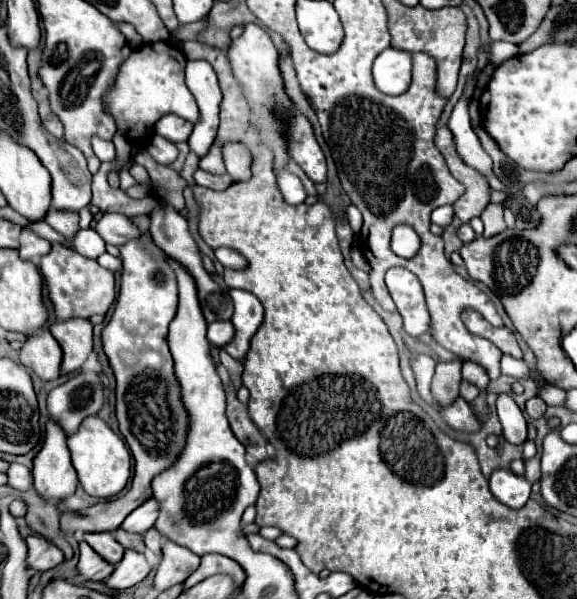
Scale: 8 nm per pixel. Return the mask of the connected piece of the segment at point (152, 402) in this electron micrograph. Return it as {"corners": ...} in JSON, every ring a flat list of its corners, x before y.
{"corners":[[141,214,131,218,133,224,141,230,141,236,123,244,121,250,121,260,123,260,123,274,121,274,121,288,117,296,117,304,113,310,113,316,109,324,103,330,103,346,105,354,109,356,111,368,117,378,117,420,121,434,125,436,133,458,135,458,135,476,131,490,117,500,111,502,99,502,93,506,87,506,77,512,61,512,61,532,113,532,121,526,121,520,137,508,137,504,143,504,145,500,151,498,151,480,161,472,161,468,169,468,177,456,181,454,185,446,185,432,187,432,187,412,179,396,179,384,173,374,173,358,167,346,167,326,175,318,177,312,177,302,179,302,179,292,177,292,177,278,173,268,169,266,169,256,157,248,157,244,151,238,149,232,149,214]]}

